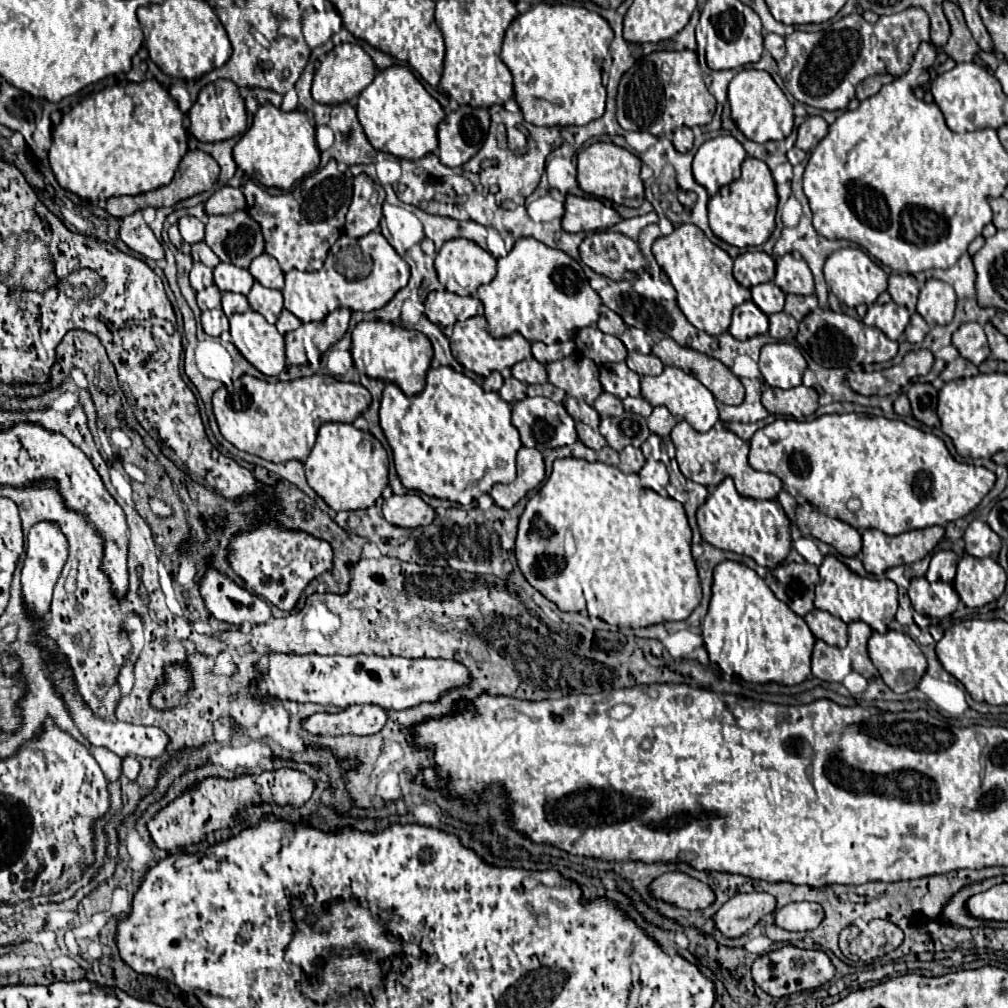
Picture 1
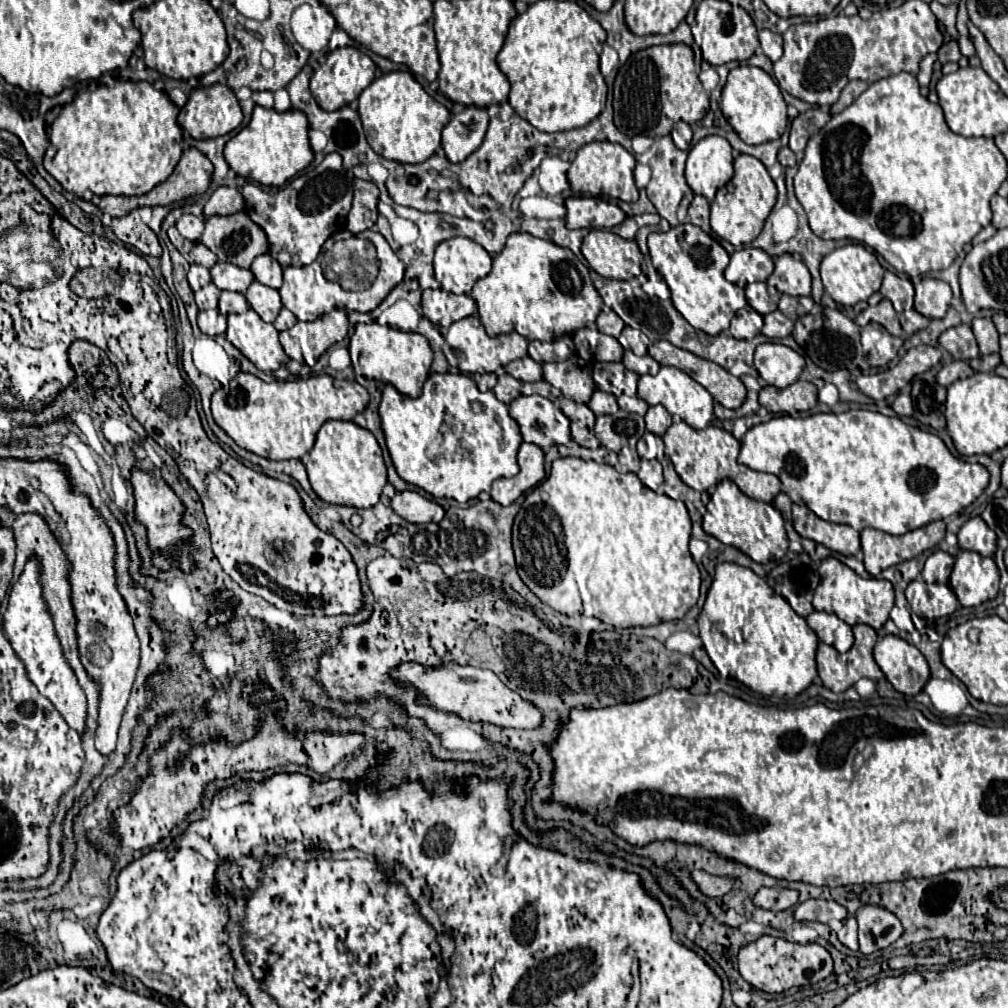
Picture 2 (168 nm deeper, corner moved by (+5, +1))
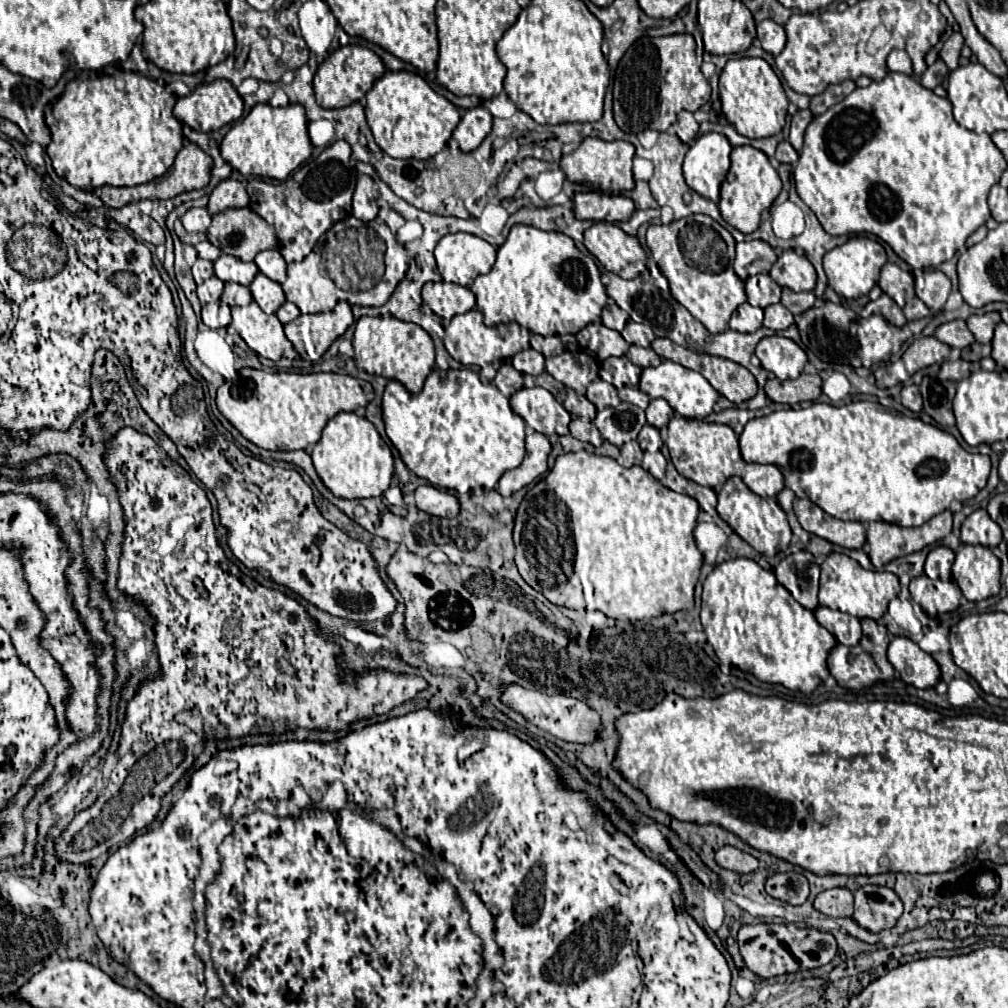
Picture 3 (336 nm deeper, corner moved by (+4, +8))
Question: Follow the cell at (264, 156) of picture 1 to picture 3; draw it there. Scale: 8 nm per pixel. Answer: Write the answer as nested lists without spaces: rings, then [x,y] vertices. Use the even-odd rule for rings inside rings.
[[[259,103],[251,109],[251,113],[235,123],[225,139],[221,141],[221,157],[239,173],[251,177],[279,179],[283,181],[295,171],[313,151],[309,133],[307,133],[307,117],[303,105],[287,105],[287,107],[271,107],[267,103]]]

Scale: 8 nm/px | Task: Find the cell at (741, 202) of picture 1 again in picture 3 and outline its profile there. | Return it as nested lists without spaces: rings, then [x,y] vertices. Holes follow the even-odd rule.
[[[735,147],[731,151],[731,169],[727,173],[727,179],[721,185],[721,199],[719,199],[719,211],[725,223],[739,229],[741,233],[753,233],[759,227],[761,213],[771,207],[771,203],[777,199],[781,191],[781,179],[771,167],[767,155],[755,147]]]

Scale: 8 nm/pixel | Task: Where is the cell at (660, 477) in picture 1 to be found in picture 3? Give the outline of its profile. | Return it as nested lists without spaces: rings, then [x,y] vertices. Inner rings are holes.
[[[659,451],[657,453],[645,453],[641,467],[649,471],[655,479],[663,479],[666,473],[667,460]]]

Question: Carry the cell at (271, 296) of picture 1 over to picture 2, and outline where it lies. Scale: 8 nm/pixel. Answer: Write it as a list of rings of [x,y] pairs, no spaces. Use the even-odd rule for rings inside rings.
[[[256,280],[250,284],[250,288],[246,292],[246,300],[264,322],[274,322],[280,308],[282,308],[278,290],[268,288],[268,286],[264,286],[264,284],[256,282]]]

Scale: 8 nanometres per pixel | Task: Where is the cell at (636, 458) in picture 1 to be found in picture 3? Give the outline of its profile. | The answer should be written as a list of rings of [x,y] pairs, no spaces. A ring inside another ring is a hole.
[[[631,440],[629,443],[625,443],[620,448],[619,465],[623,467],[633,467],[633,465],[640,465],[643,459],[643,451],[639,446],[637,440]]]

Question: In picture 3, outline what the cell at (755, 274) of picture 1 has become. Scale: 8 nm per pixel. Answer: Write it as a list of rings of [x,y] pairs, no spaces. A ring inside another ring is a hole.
[[[751,239],[737,243],[737,255],[733,261],[733,269],[739,279],[747,279],[757,273],[767,273],[775,263],[777,255],[765,241]]]

